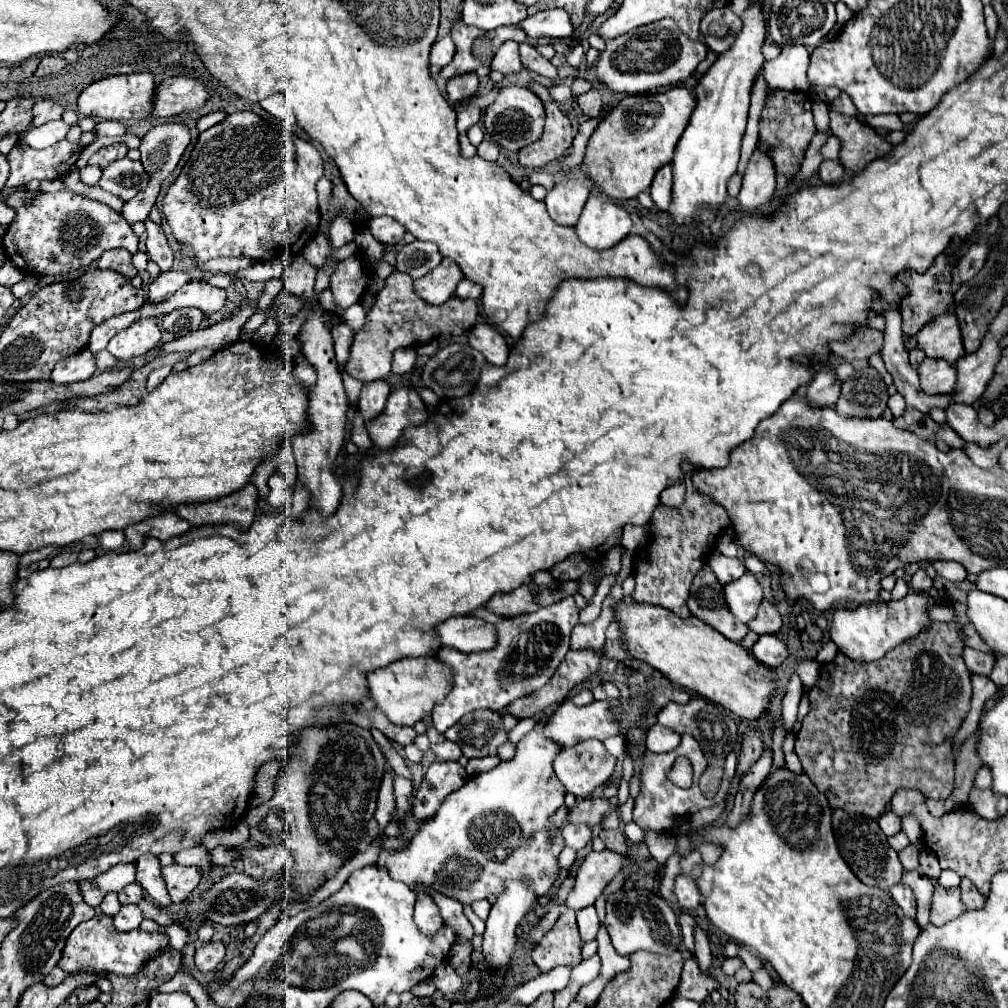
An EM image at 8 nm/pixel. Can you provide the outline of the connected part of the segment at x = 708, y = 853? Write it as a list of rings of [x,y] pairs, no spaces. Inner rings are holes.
[[[706,842],[704,846],[700,846],[700,854],[702,854],[704,862],[712,864],[712,862],[716,862],[716,858],[720,858],[720,846],[712,846],[712,842]]]

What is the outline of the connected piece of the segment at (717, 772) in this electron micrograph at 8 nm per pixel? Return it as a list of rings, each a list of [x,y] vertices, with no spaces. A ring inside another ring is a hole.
[[[692,696],[688,704],[674,704],[672,702],[664,710],[660,710],[658,722],[662,726],[678,732],[678,734],[692,734],[700,742],[700,746],[702,746],[708,762],[710,762],[708,770],[700,778],[700,790],[706,796],[714,796],[718,792],[718,784],[722,778],[722,762],[726,760],[726,754],[732,752],[736,748],[736,744],[740,742],[738,724],[736,724],[734,716],[728,710],[724,710],[722,706],[716,706],[716,704],[712,704],[700,696]]]

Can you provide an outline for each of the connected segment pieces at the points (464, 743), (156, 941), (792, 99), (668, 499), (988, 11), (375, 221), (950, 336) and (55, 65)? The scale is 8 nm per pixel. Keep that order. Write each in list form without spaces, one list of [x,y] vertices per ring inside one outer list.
[[[494,710],[466,714],[444,736],[456,742],[466,758],[492,756],[496,754],[498,746],[508,740],[508,732],[502,726],[502,716]]]
[[[98,914],[82,924],[78,924],[72,934],[68,936],[66,948],[62,952],[62,960],[58,966],[68,972],[114,972],[118,976],[132,976],[140,972],[140,966],[152,958],[152,954],[158,954],[160,950],[168,948],[168,936],[164,932],[142,932],[142,930],[132,930],[132,932],[118,932],[112,926],[112,916]]]
[[[774,92],[774,96],[766,102],[760,120],[760,140],[758,148],[764,150],[776,166],[776,172],[784,172],[788,178],[800,170],[800,162],[804,160],[804,152],[816,132],[812,118],[812,102],[808,94],[802,92]]]
[[[678,482],[676,486],[670,486],[668,490],[662,492],[662,504],[666,506],[680,506],[684,500],[684,482]]]
[[[984,6],[984,16],[986,16],[986,28],[988,28],[988,34],[990,38],[994,38],[996,30],[998,30],[998,18],[996,18],[996,12],[992,10],[992,6]]]
[[[390,216],[370,218],[368,228],[370,228],[372,236],[376,240],[380,240],[382,244],[398,244],[398,242],[402,242],[402,238],[406,234],[406,228],[402,224],[398,224],[396,220],[392,220]]]
[[[948,312],[924,326],[918,332],[918,348],[922,348],[928,358],[942,358],[954,364],[964,354],[956,314]]]
[[[44,56],[40,60],[40,66],[36,70],[36,76],[38,78],[44,78],[44,76],[50,76],[50,74],[56,74],[60,72],[62,68],[66,66],[66,62],[60,58],[60,56]]]

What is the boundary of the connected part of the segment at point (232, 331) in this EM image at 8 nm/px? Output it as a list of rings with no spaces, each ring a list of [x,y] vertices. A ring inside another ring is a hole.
[[[226,318],[220,324],[214,324],[210,328],[200,328],[194,334],[188,334],[184,338],[178,338],[174,342],[168,342],[162,346],[162,356],[168,352],[194,352],[198,348],[210,348],[220,350],[232,342],[238,340],[238,334],[244,326],[244,318]]]

